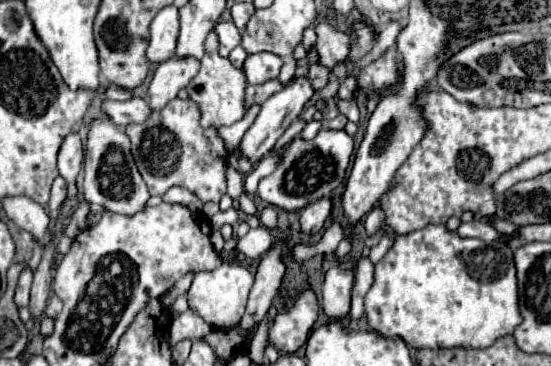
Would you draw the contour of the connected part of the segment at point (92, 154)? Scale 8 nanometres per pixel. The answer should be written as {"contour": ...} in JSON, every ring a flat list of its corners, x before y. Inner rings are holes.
{"contour":[[105,117,93,121,85,151,85,179,83,179,83,197,87,203,97,203,103,209,119,215,135,215,145,209,149,191,139,175,135,161,129,151,129,139,123,131,115,127,115,123]]}

